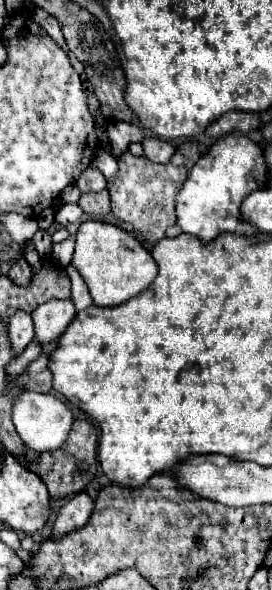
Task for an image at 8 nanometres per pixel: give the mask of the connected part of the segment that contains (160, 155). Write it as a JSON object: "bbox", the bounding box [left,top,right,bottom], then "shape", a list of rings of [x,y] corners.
{"bbox":[140,136,174,162],"shape":[[[144,136],[140,144],[144,148],[144,158],[152,162],[168,162],[174,154],[174,146],[170,142],[164,142],[154,136]]]}

